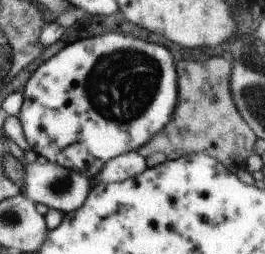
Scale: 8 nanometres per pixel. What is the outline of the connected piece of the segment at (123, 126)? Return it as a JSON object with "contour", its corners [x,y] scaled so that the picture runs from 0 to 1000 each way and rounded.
{"contour":[[[411,130],[355,154],[291,161],[291,169],[260,177],[253,193],[238,193],[192,240],[170,244],[162,264],[147,264],[106,319],[94,350],[98,398],[79,457],[72,457],[75,476],[91,492],[98,551],[143,610],[223,642],[257,665],[313,681],[325,697],[358,705],[426,626],[513,591],[525,594],[547,571],[558,571],[660,465],[668,421],[679,413],[679,287],[672,264],[675,248],[660,240],[653,209],[630,185],[540,161],[540,154],[502,146],[502,138]]]}

